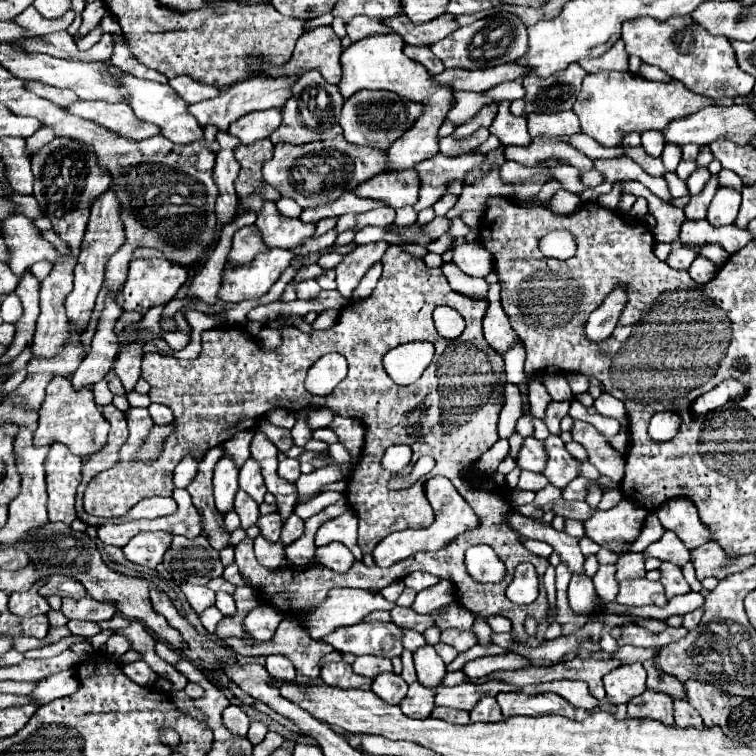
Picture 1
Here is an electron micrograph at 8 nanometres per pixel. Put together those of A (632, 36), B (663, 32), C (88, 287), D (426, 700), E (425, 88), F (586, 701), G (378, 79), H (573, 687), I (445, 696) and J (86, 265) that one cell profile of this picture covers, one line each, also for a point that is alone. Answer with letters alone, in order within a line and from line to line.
A B
C J
D
E G
F H
I

